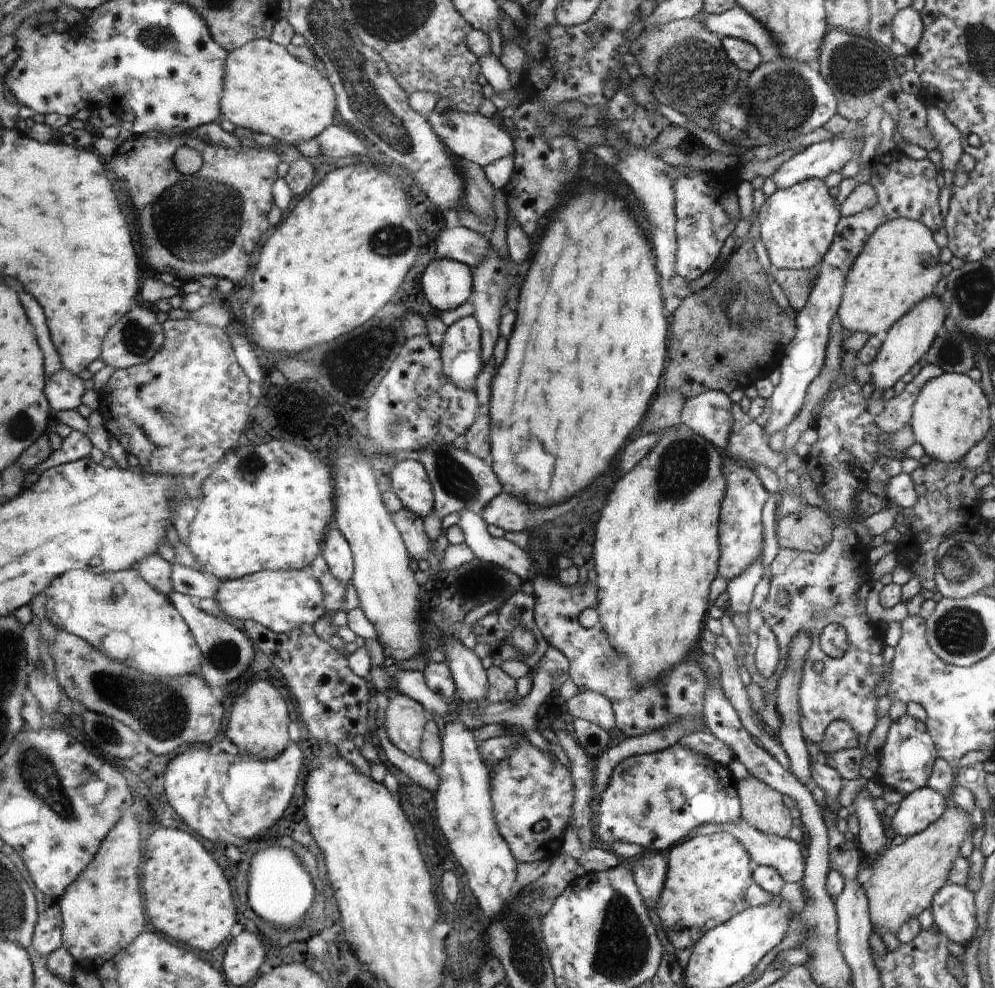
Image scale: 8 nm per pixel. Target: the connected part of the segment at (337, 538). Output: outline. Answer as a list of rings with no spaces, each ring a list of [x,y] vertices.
[[[338,528],[328,532],[323,557],[336,580],[348,588],[348,582],[354,576],[354,557],[346,537]]]

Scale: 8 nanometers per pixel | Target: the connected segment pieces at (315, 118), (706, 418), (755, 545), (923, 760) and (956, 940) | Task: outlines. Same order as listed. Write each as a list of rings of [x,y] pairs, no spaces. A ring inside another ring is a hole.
[[[255,39],[229,53],[222,114],[223,118],[228,118],[235,126],[250,128],[254,133],[270,134],[280,143],[296,145],[298,140],[306,142],[316,139],[322,130],[334,122],[338,101],[334,86],[314,66],[290,56],[284,46],[275,44],[271,39]]]
[[[709,389],[708,392],[704,392],[700,396],[689,397],[685,400],[682,408],[681,423],[694,433],[699,433],[700,436],[710,441],[717,448],[726,449],[728,438],[732,434],[732,424],[734,423],[731,412],[731,400],[728,394]]]
[[[730,457],[724,462],[722,474],[727,481],[727,495],[720,504],[720,523],[718,524],[719,576],[726,582],[740,576],[750,568],[752,562],[756,562],[762,554],[762,506],[768,500],[768,492],[762,486],[754,474],[754,470],[738,464],[738,461]]]
[[[904,714],[900,720],[892,722],[884,746],[878,752],[879,764],[875,777],[882,786],[898,790],[904,797],[920,788],[927,787],[934,771],[935,761],[939,759],[938,747],[932,741],[925,722],[914,720]]]
[[[947,882],[932,900],[934,925],[946,933],[956,950],[965,950],[974,942],[977,915],[974,910],[974,896],[965,885]]]

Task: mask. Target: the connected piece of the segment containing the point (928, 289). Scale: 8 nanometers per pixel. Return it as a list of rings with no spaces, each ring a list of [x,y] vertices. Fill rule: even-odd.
[[[898,218],[881,226],[866,243],[863,252],[852,264],[847,280],[844,280],[844,293],[838,306],[838,319],[849,332],[883,336],[899,322],[920,300],[934,294],[934,286],[942,278],[940,248],[936,246],[930,230],[918,220]]]

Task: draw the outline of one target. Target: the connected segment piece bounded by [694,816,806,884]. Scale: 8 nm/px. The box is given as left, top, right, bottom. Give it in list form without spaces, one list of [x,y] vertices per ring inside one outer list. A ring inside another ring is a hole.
[[[742,816],[738,825],[734,823],[706,823],[699,826],[694,833],[700,835],[711,835],[724,831],[731,833],[732,836],[735,836],[741,842],[743,847],[747,849],[748,856],[752,857],[754,865],[774,867],[780,873],[780,876],[783,877],[786,884],[801,882],[806,860],[802,857],[802,853],[800,853],[800,845],[796,841],[793,841],[788,837],[764,834],[763,832],[756,830],[756,828],[751,824],[748,824]]]

